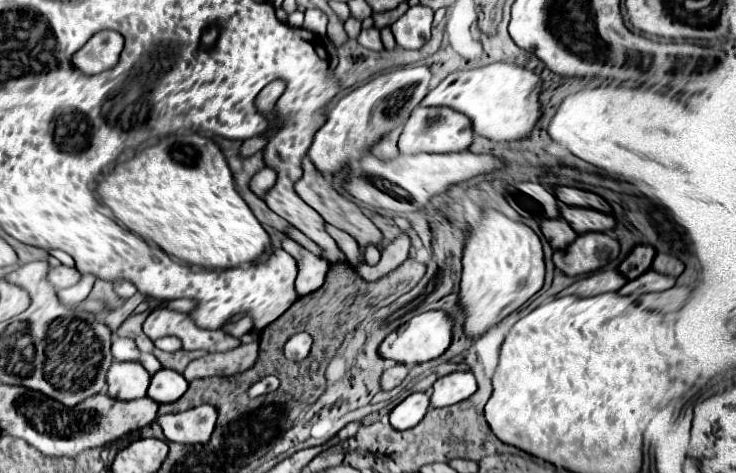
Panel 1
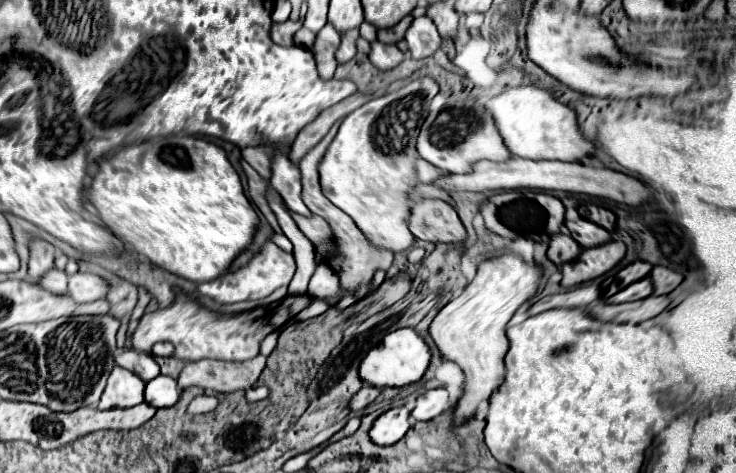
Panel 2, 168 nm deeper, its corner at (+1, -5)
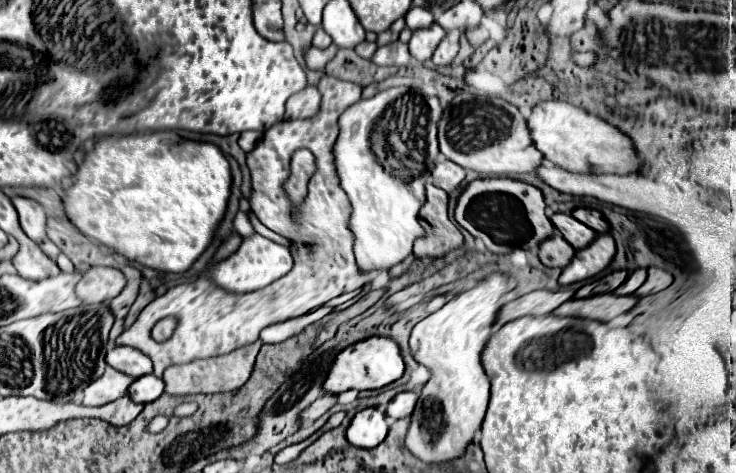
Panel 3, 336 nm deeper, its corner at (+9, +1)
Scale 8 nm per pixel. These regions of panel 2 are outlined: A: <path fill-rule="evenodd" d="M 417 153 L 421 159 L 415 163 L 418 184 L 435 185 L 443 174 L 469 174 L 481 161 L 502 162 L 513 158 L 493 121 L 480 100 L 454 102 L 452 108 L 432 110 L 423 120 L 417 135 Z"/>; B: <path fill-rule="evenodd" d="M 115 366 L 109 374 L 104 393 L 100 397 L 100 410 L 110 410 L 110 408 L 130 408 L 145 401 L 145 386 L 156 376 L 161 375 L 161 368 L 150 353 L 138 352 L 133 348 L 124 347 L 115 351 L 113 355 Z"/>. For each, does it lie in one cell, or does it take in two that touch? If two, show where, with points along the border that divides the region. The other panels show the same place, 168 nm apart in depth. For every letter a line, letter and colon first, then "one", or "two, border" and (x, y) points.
A: two, border (421, 159), (429, 161), (444, 173)
B: two, border (115, 365), (130, 370), (145, 383)

